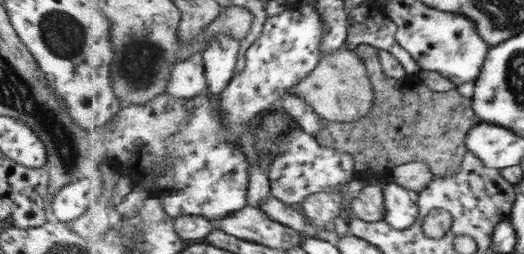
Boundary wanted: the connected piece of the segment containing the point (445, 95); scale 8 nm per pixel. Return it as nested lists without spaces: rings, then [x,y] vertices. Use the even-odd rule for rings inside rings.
[[[362,44],[355,50],[363,62],[367,65],[367,74],[371,78],[372,85],[375,88],[375,104],[371,113],[359,121],[353,123],[338,123],[323,119],[324,131],[320,131],[320,137],[315,135],[324,146],[330,146],[340,153],[352,154],[356,158],[355,171],[372,171],[378,173],[383,169],[393,170],[396,167],[408,164],[410,162],[423,162],[430,166],[435,176],[452,176],[453,173],[460,171],[460,165],[468,154],[467,134],[471,132],[476,125],[482,123],[482,119],[476,114],[473,108],[473,99],[464,97],[457,88],[448,92],[434,92],[424,82],[416,83],[410,75],[402,79],[396,79],[385,75],[380,55],[383,52],[377,47]],[[414,153],[417,153],[423,159],[414,159]]]

